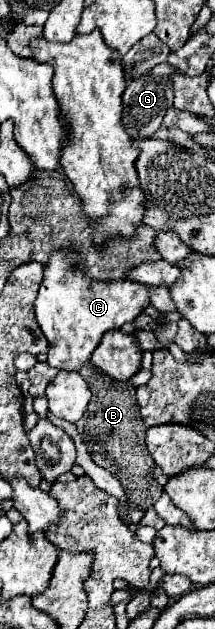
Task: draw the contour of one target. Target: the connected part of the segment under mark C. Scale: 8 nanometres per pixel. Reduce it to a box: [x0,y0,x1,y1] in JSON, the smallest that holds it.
[34,251,148,371]

